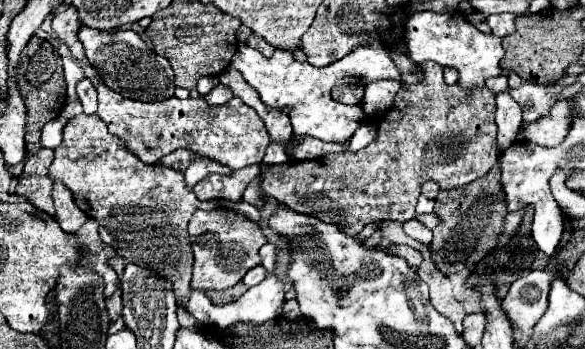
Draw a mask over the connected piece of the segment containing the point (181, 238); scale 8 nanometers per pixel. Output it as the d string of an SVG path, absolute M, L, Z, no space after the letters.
M79 114L67 122L63 128L63 144L55 150L49 176L71 188L77 206L89 218L99 220L101 240L111 244L121 258L159 272L173 282L181 326L201 330L197 318L181 304L193 290L193 252L187 224L197 208L219 208L219 200L197 200L185 188L183 172L143 164L127 150L123 140L107 132L105 122L97 114Z

